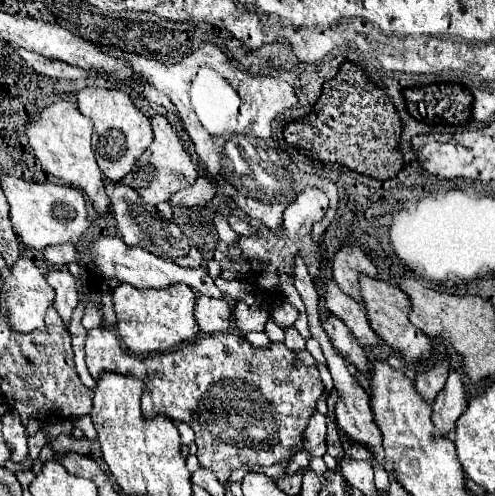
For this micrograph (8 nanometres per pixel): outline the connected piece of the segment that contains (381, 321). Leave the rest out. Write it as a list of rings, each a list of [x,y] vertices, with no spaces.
[[[360,276],[360,294],[364,300],[364,310],[368,316],[368,322],[372,326],[372,330],[392,348],[396,348],[398,352],[402,352],[406,364],[414,364],[418,360],[424,360],[430,356],[430,338],[416,326],[410,324],[408,320],[408,296],[404,296],[404,292],[400,292],[400,288],[392,282],[384,282],[378,278],[370,278],[370,276]]]

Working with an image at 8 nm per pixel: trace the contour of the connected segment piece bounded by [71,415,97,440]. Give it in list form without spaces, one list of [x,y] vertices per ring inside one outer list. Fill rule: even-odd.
[[[89,415],[72,418],[71,421],[75,427],[80,428],[84,432],[87,439],[93,440],[97,438],[97,432]]]

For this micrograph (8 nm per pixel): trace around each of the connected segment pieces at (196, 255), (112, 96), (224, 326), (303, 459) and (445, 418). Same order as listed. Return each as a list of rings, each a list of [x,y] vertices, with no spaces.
[[[192,246],[188,256],[180,258],[180,260],[174,260],[174,262],[178,262],[180,266],[188,266],[188,268],[200,268],[204,264],[204,256],[202,256],[202,252],[196,246]]]
[[[82,88],[78,92],[78,108],[94,122],[92,150],[102,174],[112,182],[122,180],[152,142],[150,118],[134,104],[134,98],[120,88]]]
[[[198,296],[196,298],[196,320],[204,334],[216,334],[216,332],[228,332],[228,328],[234,322],[234,314],[226,300]]]
[[[298,452],[298,454],[292,458],[292,462],[288,464],[286,472],[288,472],[288,474],[294,474],[298,468],[306,468],[306,466],[308,466],[308,462],[310,462],[310,456],[308,456],[308,454],[304,454],[304,452]]]
[[[452,370],[444,388],[438,392],[434,400],[432,422],[436,426],[436,434],[448,434],[454,430],[456,420],[466,410],[466,382],[464,374]]]

